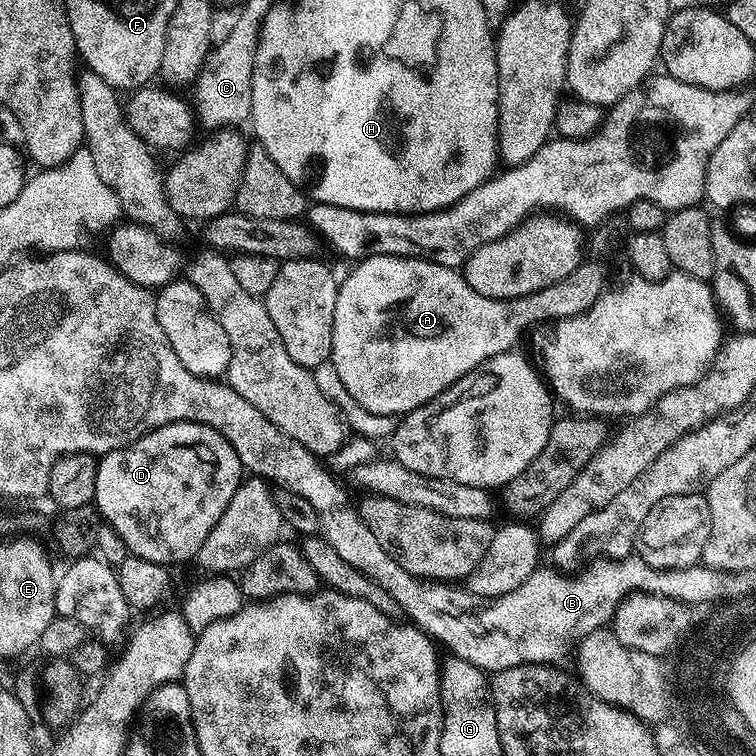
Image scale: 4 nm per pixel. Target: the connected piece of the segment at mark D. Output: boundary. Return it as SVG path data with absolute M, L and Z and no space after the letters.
M177 420L152 429L133 444L99 457L94 508L99 519L117 532L131 555L173 566L196 557L199 547L226 510L241 481L238 454L234 454L234 446L230 446L218 430L205 424Z

